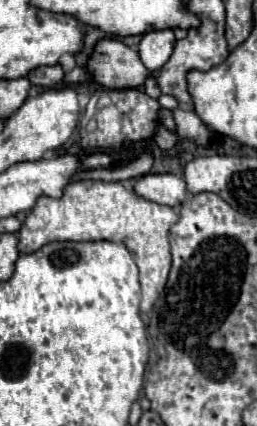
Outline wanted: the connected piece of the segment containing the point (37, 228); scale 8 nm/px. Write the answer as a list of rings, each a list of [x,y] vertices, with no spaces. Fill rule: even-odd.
[[[78,180],[78,184],[70,184],[70,188],[66,188],[66,192],[62,192],[60,198],[50,196],[38,198],[38,204],[34,204],[22,228],[18,230],[18,252],[32,254],[44,244],[56,240],[120,242],[130,250],[140,268],[140,286],[142,286],[140,310],[150,312],[160,292],[164,290],[170,272],[168,230],[176,220],[178,214],[170,206],[144,200],[136,196],[132,190],[126,190],[118,182]]]

